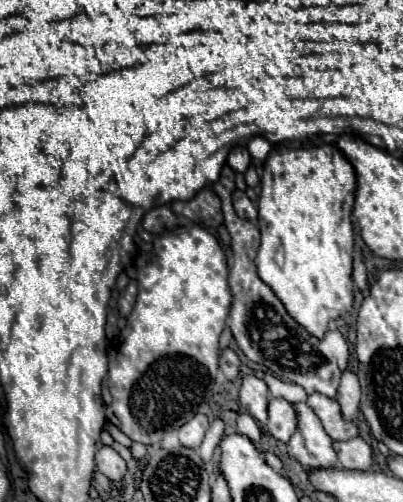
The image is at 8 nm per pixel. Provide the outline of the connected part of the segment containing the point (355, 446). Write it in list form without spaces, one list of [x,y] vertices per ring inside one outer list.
[[[352,438],[348,442],[334,442],[338,462],[346,470],[370,470],[374,458],[372,458],[372,448],[364,438]]]

